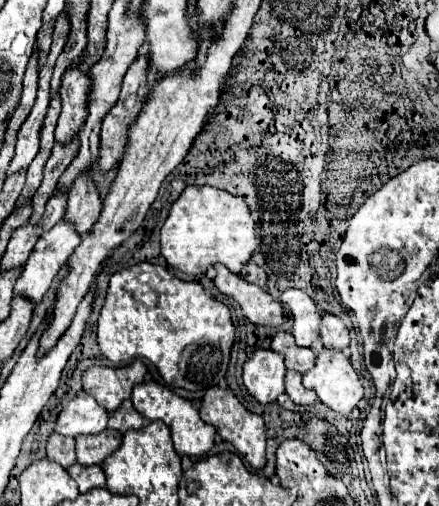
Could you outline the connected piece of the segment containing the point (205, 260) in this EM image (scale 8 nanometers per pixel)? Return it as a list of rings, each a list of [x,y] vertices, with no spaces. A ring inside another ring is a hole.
[[[188,186],[172,204],[160,230],[162,256],[170,266],[192,276],[206,274],[214,264],[224,264],[230,272],[240,274],[258,248],[254,226],[256,222],[242,198],[212,186]]]

